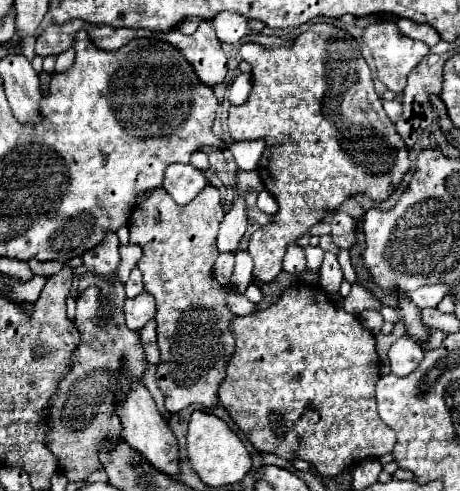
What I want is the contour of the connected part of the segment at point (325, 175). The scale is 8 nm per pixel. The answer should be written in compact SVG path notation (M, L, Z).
M316 22L294 38L290 46L266 48L258 42L244 42L240 54L252 66L252 92L244 104L230 106L228 130L234 142L260 138L266 142L258 174L266 190L276 198L278 212L272 216L272 222L250 236L248 252L254 260L254 278L272 282L282 270L286 246L320 222L326 210L334 212L346 198L358 192L368 194L372 200L388 198L408 172L410 160L406 144L386 116L382 100L374 90L372 72L362 56L358 40L334 36L332 24Z

